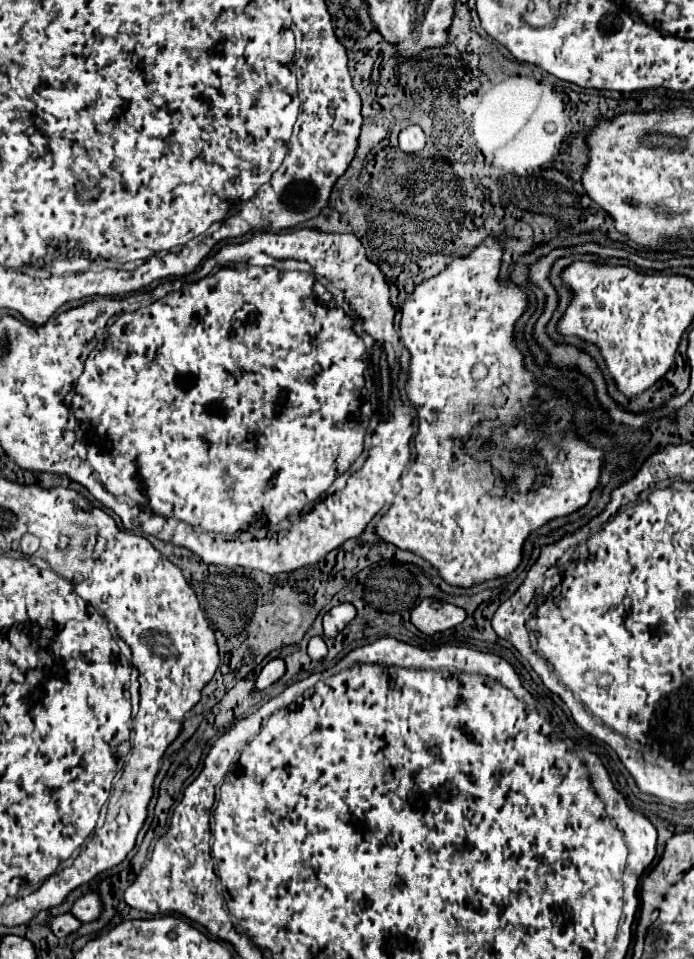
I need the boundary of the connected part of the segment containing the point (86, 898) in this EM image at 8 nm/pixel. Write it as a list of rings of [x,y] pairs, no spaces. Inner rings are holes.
[[[98,892],[84,894],[72,906],[72,914],[76,918],[80,918],[82,922],[94,922],[102,916],[102,912],[104,912],[104,902],[102,902],[102,896]]]

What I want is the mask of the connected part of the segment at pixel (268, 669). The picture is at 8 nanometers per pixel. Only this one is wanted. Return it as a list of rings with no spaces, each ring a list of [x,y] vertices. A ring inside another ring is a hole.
[[[272,658],[272,660],[262,668],[260,676],[256,678],[254,688],[256,688],[256,690],[266,690],[266,688],[270,688],[276,680],[280,680],[280,678],[284,676],[284,672],[286,672],[286,662],[284,662],[282,658]]]

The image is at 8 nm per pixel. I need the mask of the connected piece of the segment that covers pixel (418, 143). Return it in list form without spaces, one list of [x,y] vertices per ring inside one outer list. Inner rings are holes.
[[[410,124],[400,132],[400,150],[408,154],[416,154],[424,148],[424,132],[418,124]]]

